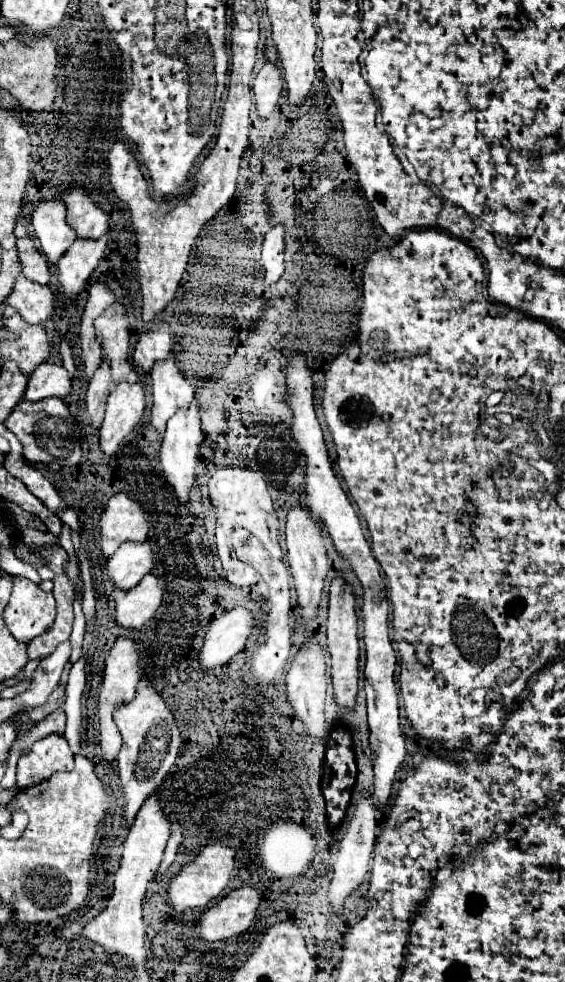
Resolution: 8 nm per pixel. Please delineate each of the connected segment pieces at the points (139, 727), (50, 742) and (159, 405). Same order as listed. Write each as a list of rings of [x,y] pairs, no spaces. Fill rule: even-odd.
[[[140,680],[136,688],[136,698],[126,704],[126,708],[118,708],[114,716],[118,730],[122,734],[122,750],[118,754],[118,776],[124,792],[124,808],[122,816],[126,820],[126,828],[132,826],[138,810],[148,800],[148,796],[154,794],[154,788],[160,784],[162,774],[172,768],[178,748],[182,744],[178,726],[174,722],[174,716],[168,716],[168,708],[164,700],[158,696],[158,692],[152,692],[152,686],[148,680]]]
[[[50,734],[38,740],[28,754],[18,760],[18,786],[30,788],[32,784],[40,784],[40,780],[48,780],[54,772],[72,770],[74,754],[60,734]]]
[[[172,354],[168,360],[156,364],[156,368],[150,372],[150,378],[154,396],[152,426],[160,436],[164,436],[166,420],[178,410],[190,406],[190,402],[194,400],[194,388],[188,380],[184,380]]]

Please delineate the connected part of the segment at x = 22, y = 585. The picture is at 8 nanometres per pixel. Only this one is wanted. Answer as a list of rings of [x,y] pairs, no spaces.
[[[14,576],[14,590],[4,610],[4,622],[16,640],[28,642],[40,636],[56,616],[52,592],[40,590],[34,582]]]

